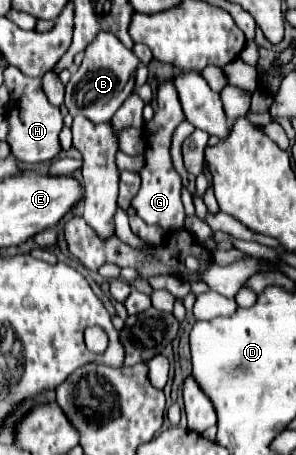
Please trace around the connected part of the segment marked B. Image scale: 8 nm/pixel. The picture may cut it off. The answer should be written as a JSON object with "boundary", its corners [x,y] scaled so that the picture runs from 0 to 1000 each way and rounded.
{"boundary":[[[334,70],[321,88],[287,105],[280,136],[267,154],[240,167],[220,202],[220,233],[240,255],[280,251],[314,268],[375,264],[395,237],[429,220],[456,189],[456,154],[463,154],[463,123],[395,88],[395,79],[368,70]]]}

